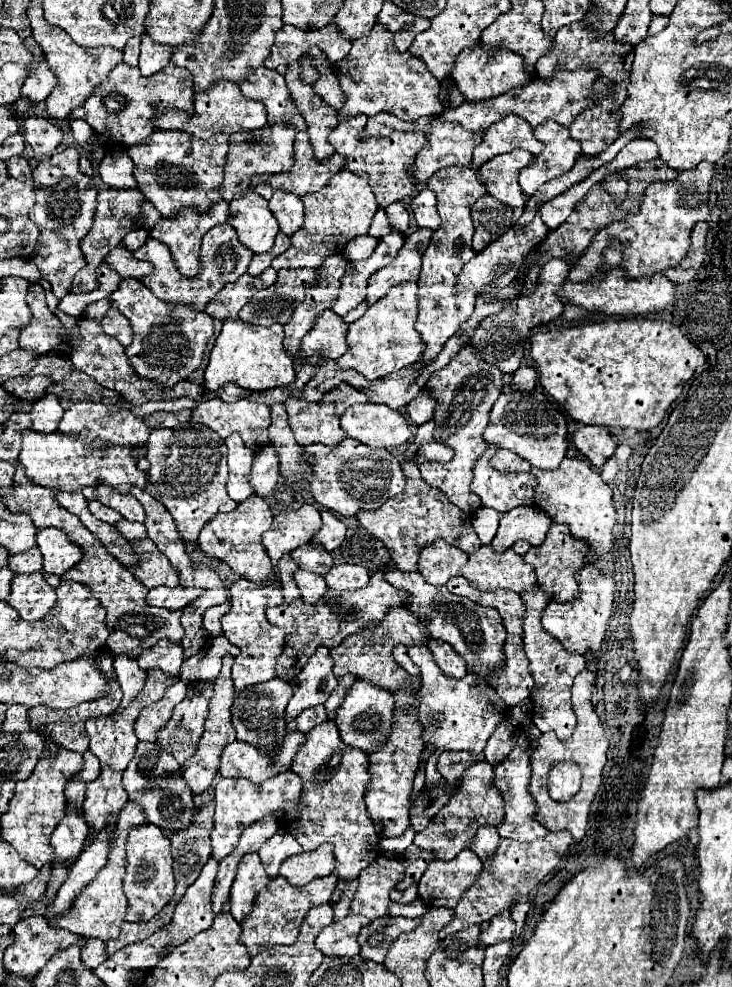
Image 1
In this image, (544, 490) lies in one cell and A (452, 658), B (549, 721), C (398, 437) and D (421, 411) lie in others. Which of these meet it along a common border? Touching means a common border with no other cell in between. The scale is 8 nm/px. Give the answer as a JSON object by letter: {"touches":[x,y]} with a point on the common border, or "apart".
{"A":"apart","B":{"touches":[554,636]},"C":"apart","D":"apart"}

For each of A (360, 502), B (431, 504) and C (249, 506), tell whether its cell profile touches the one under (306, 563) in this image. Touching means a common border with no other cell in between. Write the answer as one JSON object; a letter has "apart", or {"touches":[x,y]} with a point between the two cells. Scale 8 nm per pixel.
{"A":"apart","B":"apart","C":"apart"}

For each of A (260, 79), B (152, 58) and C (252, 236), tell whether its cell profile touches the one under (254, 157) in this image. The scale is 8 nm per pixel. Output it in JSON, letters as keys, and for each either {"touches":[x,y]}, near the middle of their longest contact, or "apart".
{"A":{"touches":[285,122]},"B":"apart","C":{"touches":[240,197]}}

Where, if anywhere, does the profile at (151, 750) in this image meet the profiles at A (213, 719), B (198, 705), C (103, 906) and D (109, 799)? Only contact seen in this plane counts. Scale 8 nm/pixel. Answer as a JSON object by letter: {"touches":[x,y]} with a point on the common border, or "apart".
{"A":{"touches":[185,781]},"B":{"touches":[168,752]},"C":{"touches":[142,808]},"D":{"touches":[125,771]}}

